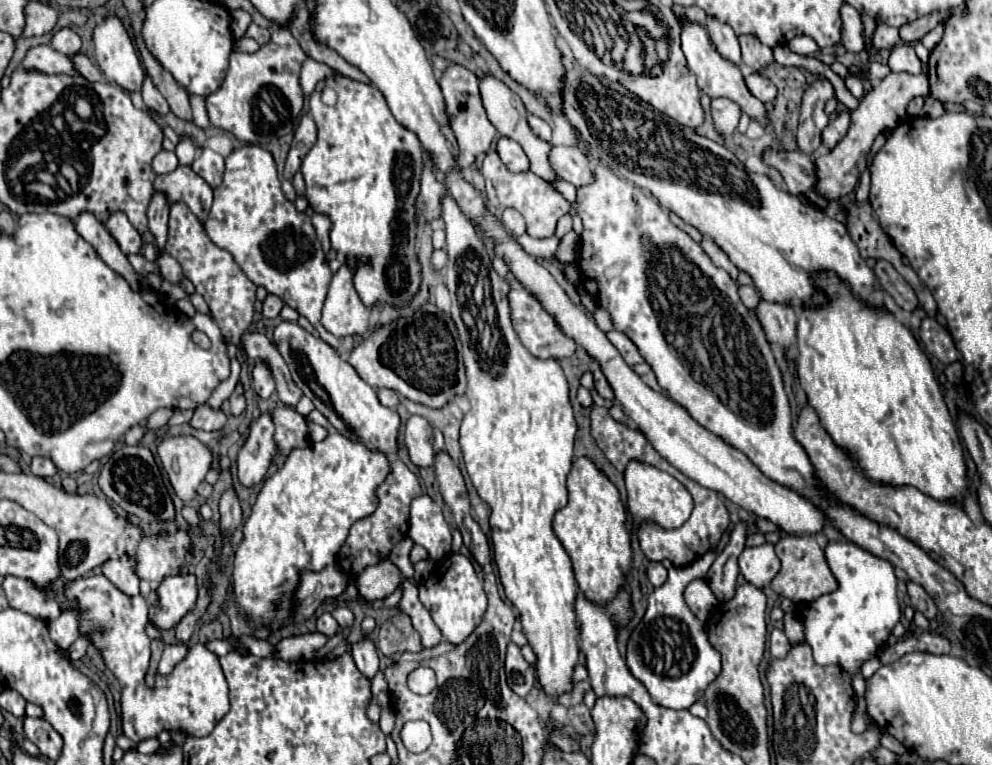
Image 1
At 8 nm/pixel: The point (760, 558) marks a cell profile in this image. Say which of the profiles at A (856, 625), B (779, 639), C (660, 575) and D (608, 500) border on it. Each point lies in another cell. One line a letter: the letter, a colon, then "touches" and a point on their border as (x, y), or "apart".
A: apart
B: apart
C: apart
D: apart

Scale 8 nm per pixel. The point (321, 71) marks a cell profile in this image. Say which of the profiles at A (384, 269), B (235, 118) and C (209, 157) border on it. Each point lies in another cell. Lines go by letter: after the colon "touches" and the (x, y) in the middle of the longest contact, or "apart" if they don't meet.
A: touches (318, 82)
B: touches (299, 77)
C: apart

